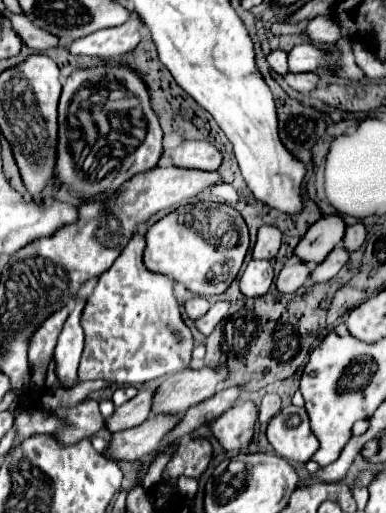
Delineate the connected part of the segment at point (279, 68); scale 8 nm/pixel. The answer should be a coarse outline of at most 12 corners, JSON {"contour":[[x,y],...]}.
{"contour":[[271,51],[267,63],[279,75],[287,73],[287,53]]}

